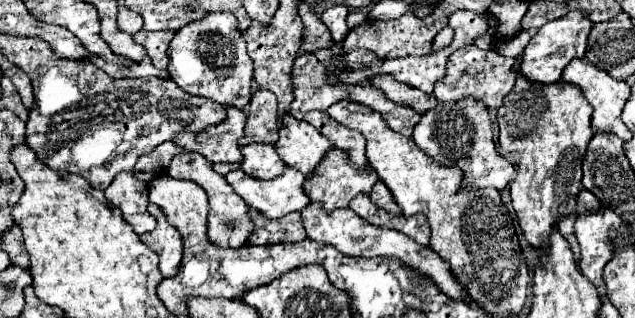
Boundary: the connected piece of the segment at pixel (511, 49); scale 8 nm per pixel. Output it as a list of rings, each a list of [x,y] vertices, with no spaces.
[[[529,28],[529,30],[521,30],[521,32],[517,32],[513,38],[509,38],[507,42],[503,40],[503,42],[499,42],[497,46],[495,46],[495,52],[497,54],[501,54],[501,56],[509,56],[509,58],[515,58],[515,56],[519,56],[521,52],[523,52],[523,48],[527,46],[527,42],[535,36],[535,28]]]

